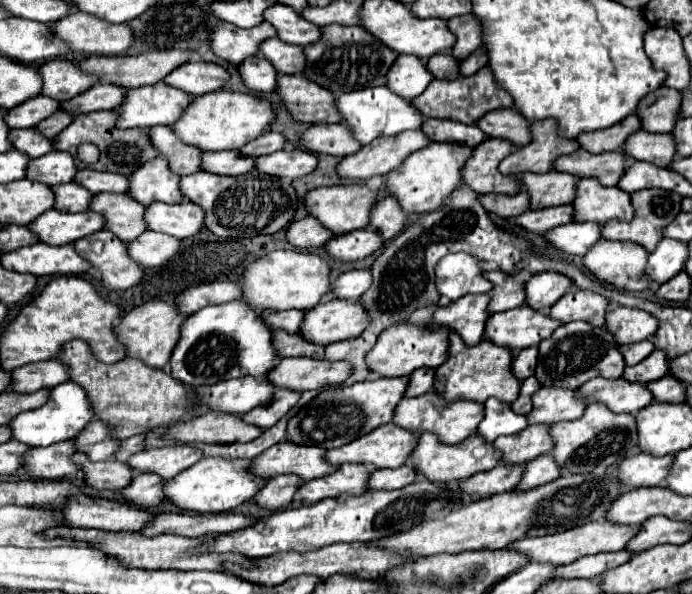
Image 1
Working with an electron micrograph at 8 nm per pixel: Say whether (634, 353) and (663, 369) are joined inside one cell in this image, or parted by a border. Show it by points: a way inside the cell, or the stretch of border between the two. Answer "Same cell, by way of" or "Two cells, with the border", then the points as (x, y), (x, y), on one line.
Two cells, with the border (626, 366), (636, 366), (637, 364), (639, 364), (639, 362), (645, 360), (647, 356), (650, 356), (656, 349)

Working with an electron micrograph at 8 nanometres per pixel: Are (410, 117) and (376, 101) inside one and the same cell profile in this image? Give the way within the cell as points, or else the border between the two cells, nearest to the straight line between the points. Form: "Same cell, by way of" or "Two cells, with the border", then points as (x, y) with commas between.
Same cell, by way of (396, 106)

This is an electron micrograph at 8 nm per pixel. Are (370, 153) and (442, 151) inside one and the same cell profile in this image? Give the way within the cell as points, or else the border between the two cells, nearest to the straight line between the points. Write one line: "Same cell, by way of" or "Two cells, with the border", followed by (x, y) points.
Two cells, with the border (386, 176), (395, 168), (399, 168), (413, 152), (426, 148), (432, 141)

